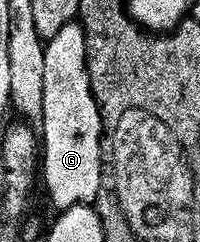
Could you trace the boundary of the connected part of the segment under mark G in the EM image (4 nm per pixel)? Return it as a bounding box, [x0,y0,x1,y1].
[41,24,103,211]

